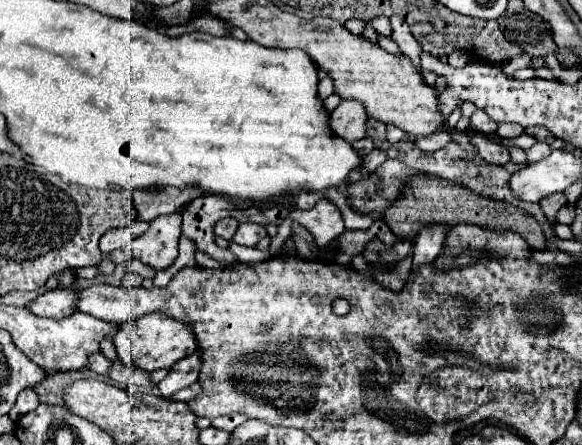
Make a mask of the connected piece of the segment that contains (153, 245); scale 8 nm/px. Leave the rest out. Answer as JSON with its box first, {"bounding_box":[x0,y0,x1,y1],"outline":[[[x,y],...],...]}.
{"bounding_box":[125,213,181,269],"outline":[[[179,213],[161,215],[149,223],[149,229],[125,245],[131,257],[137,257],[153,269],[165,269],[177,259],[177,243],[181,237]]]}

